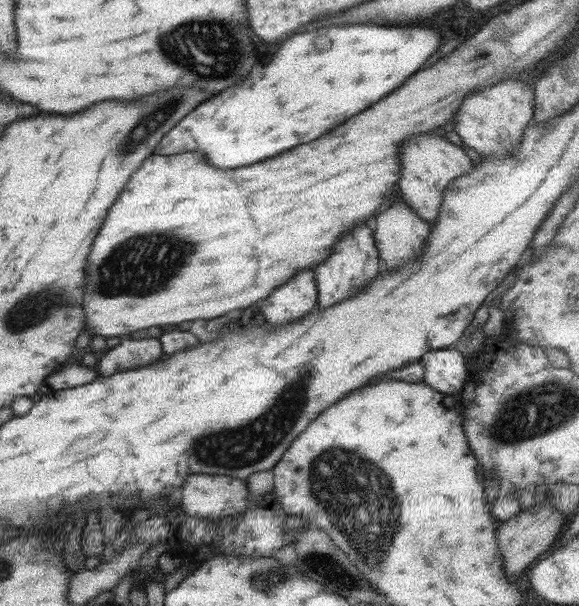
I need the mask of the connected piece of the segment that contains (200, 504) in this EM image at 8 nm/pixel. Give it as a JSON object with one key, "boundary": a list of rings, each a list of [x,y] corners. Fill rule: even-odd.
{"boundary":[[[189,475],[181,487],[181,509],[189,517],[205,519],[207,523],[223,521],[227,515],[235,515],[245,509],[245,485],[229,477],[209,477],[209,475]]]}

